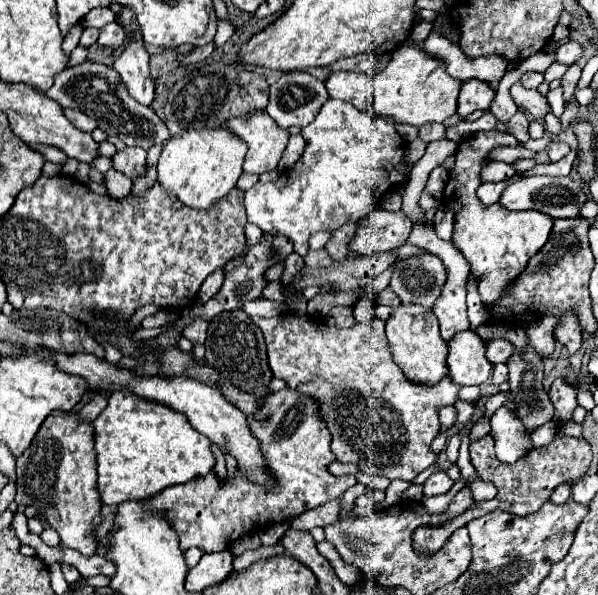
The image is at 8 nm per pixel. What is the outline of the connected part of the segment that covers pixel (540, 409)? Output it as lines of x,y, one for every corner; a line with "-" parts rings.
482,324
476,329
476,332
484,341
506,338
506,340
510,340
514,344
516,352
508,360
508,368
510,368
510,380
508,380
510,382
510,400
512,400
512,406
514,406
514,414
522,420
522,424
526,428
526,436
530,436
538,426
542,426
544,422
554,418
554,404
550,402
550,396
548,396
548,392
542,386
542,376
544,376
542,374
544,372
542,360
538,358
538,354
534,350
528,348
528,336
520,328
504,330
504,328
498,328
498,326

